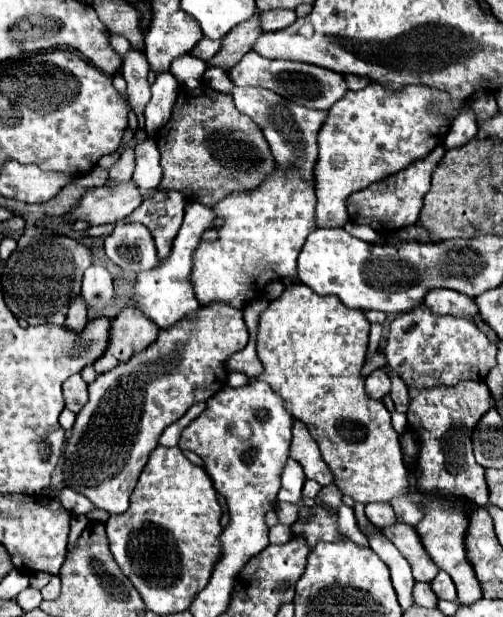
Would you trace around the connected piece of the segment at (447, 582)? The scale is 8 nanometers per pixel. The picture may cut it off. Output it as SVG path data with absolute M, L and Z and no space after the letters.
M440 571L430 585L432 585L432 589L436 591L438 599L456 601L456 587L454 587L454 581L450 579L450 575L448 575L446 571Z

